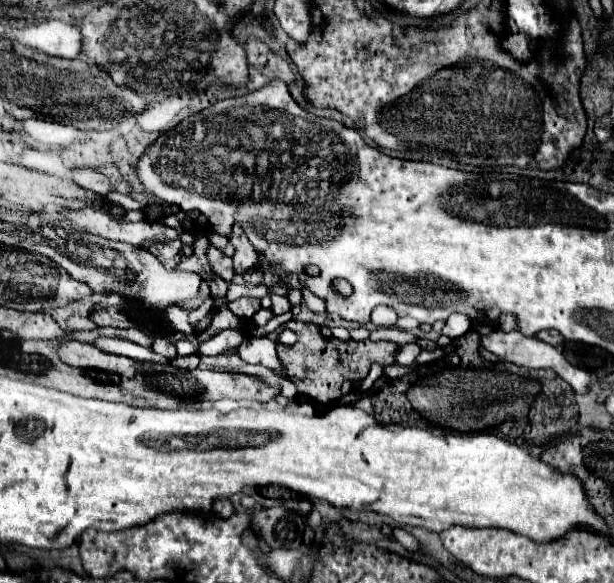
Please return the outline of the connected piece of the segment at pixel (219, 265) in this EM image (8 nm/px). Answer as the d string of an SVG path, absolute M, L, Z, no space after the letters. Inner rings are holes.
M209 247L207 249L207 259L211 263L211 269L215 275L219 275L221 279L225 279L227 283L233 279L235 271L233 271L233 259L227 257L223 251L215 249L215 247Z

